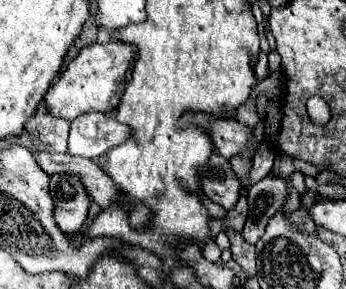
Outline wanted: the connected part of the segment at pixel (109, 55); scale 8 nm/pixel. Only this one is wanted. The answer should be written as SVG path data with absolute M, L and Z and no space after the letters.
M115 40L95 42L81 48L81 52L67 64L63 72L59 72L57 80L47 90L43 98L43 108L53 118L63 118L67 122L73 122L77 116L87 112L113 112L119 104L125 84L129 82L135 56L137 50L133 50L131 44Z

